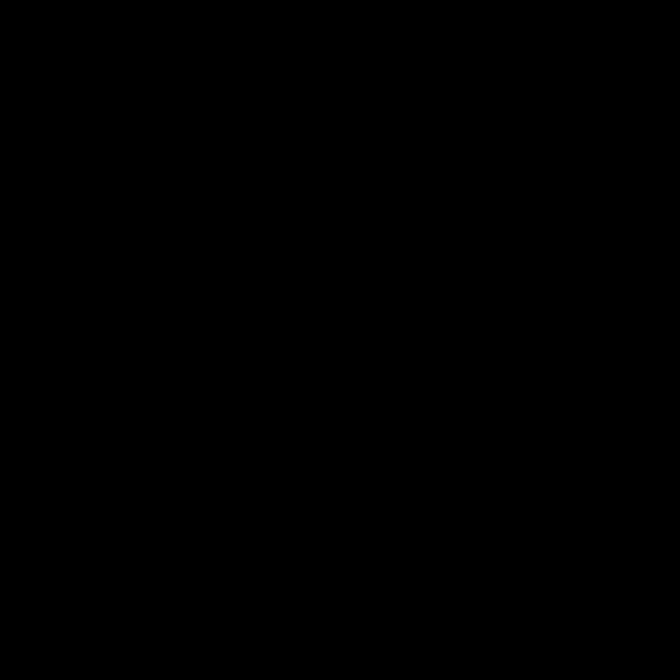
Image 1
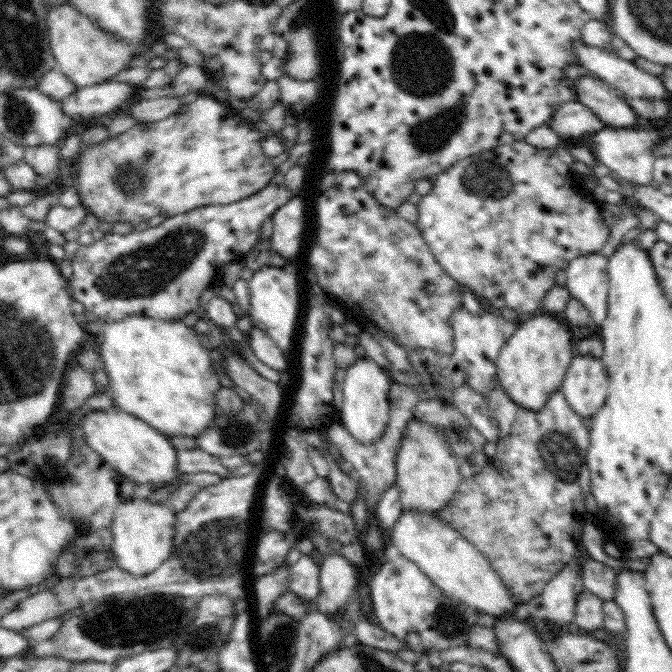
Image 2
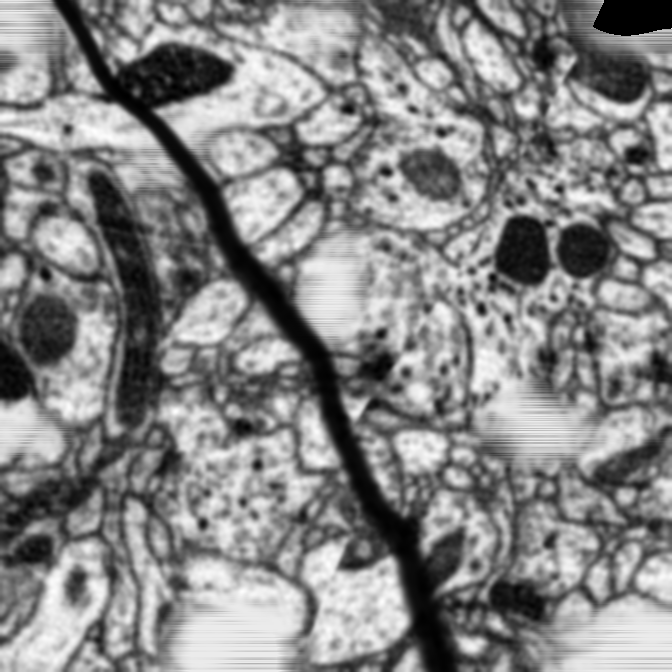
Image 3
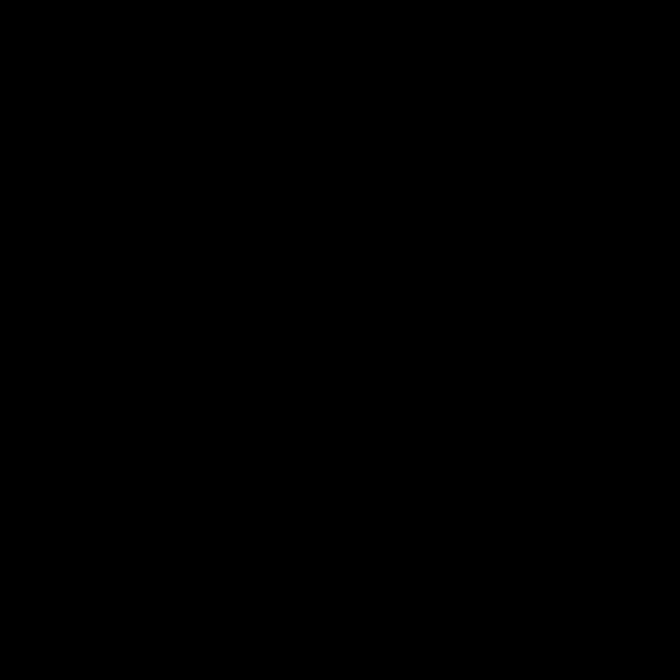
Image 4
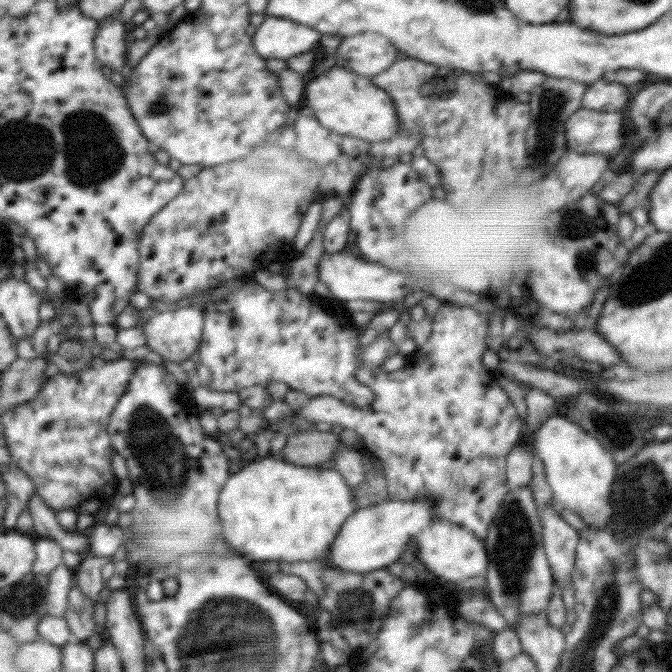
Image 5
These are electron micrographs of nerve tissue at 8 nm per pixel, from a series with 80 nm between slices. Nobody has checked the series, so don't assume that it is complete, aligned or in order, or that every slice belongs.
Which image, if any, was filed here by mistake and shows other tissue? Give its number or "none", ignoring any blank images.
none

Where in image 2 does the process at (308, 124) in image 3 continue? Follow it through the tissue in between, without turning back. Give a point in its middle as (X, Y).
(587, 275)

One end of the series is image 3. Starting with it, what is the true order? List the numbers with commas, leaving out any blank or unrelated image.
3, 5, 2

